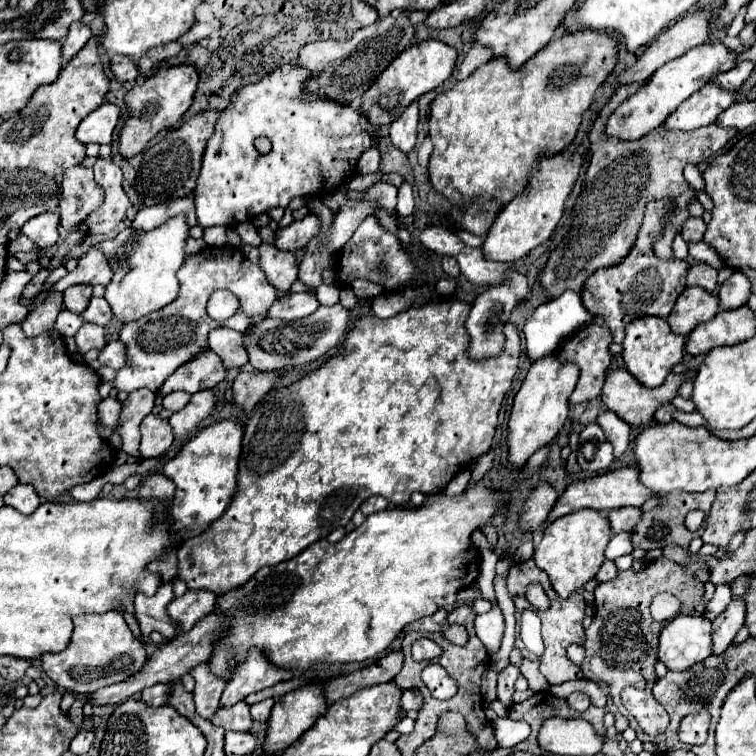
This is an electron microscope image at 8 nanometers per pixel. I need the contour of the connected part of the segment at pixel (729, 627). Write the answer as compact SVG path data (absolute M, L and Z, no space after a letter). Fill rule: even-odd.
M732 599L728 609L712 623L712 655L722 655L744 625L744 599Z

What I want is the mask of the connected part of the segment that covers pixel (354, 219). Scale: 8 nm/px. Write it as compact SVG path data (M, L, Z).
M338 191L330 197L324 199L324 203L328 203L334 211L336 211L336 221L332 225L332 231L328 233L328 243L340 251L340 247L344 247L344 243L348 243L348 239L354 235L356 227L370 215L374 215L380 225L392 233L398 231L396 227L396 213L394 209L384 209L382 205L368 201L368 199L346 199L344 191Z

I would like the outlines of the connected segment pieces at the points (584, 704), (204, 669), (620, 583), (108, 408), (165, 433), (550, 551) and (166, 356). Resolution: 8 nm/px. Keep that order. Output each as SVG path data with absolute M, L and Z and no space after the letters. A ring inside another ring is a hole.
M572 693L566 701L568 701L568 705L570 705L572 709L576 709L576 711L580 711L580 713L590 707L590 699L588 699L584 693Z
M200 663L190 673L192 673L192 677L195 680L192 693L196 712L202 715L204 719L210 719L216 713L216 709L220 707L220 695L224 691L226 682L222 681L220 677L216 677L214 673L211 674L206 663Z
M658 557L650 561L640 573L618 571L618 575L612 581L598 583L594 589L594 617L590 627L586 629L586 657L600 655L608 665L612 667L624 667L634 669L646 677L648 683L656 683L654 663L656 663L656 651L658 651L658 633L660 625L650 617L650 603L654 595L658 593L674 593L682 603L684 615L702 615L704 613L704 583L694 577L696 571L690 569L690 565L678 565L666 557Z
M106 397L100 401L98 405L98 417L100 417L100 423L114 429L116 423L118 423L118 415L120 415L120 407L122 403L116 399L116 397Z
M150 413L140 423L140 433L142 433L142 443L140 443L142 459L160 457L174 441L174 433L168 419L162 419L160 415L154 413Z
M594 509L574 511L546 525L542 539L536 545L534 561L542 571L548 573L550 583L556 589L556 593L562 599L568 599L570 593L582 589L590 579L596 577L604 561L604 549L610 537L612 533L610 533L610 525L604 513L598 513Z
M226 245L210 247L204 251L206 253L190 255L184 267L178 271L182 287L176 301L122 327L120 339L128 347L128 359L126 365L116 373L114 383L100 383L102 397L106 397L112 389L130 393L146 387L150 391L158 391L166 377L170 377L182 363L188 363L208 347L208 333L212 329L228 327L244 333L250 323L250 317L266 313L268 307L278 299L276 289L268 283L264 271L256 263L248 261L240 249ZM216 289L230 289L242 303L242 311L230 317L228 321L214 321L206 313L206 303Z

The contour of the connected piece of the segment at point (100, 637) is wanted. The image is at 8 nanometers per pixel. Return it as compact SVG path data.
M108 611L102 615L78 615L74 619L74 633L64 653L42 655L42 667L46 675L60 687L74 695L90 695L92 691L120 683L138 673L146 661L142 643L132 635L120 611Z

